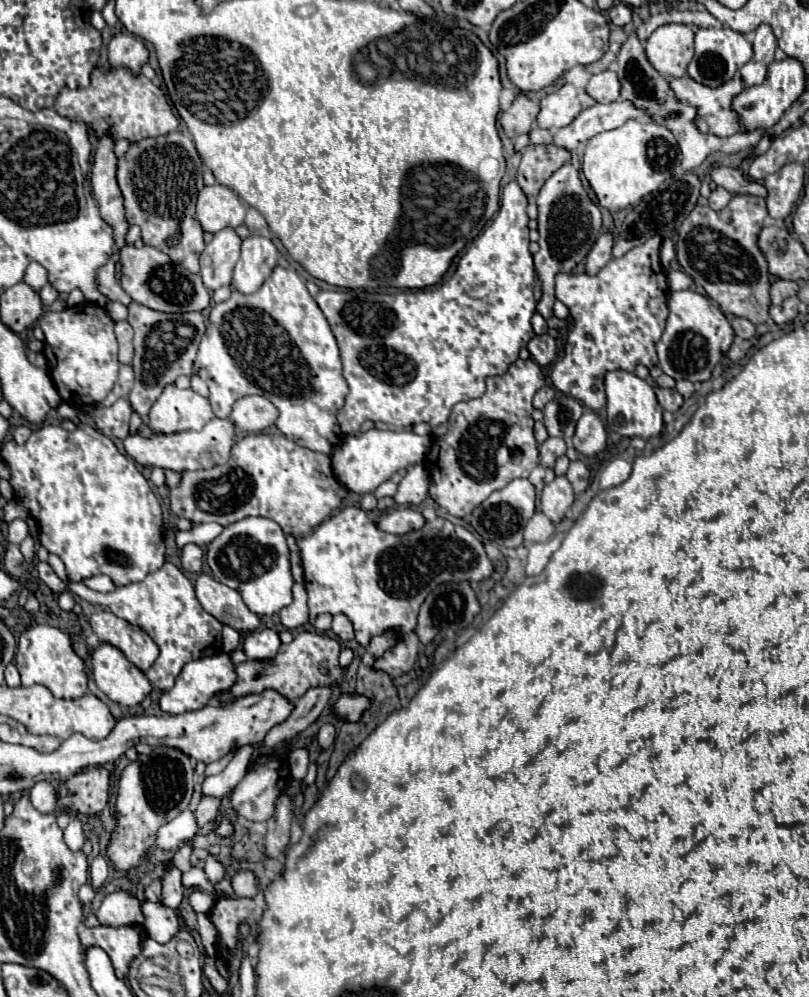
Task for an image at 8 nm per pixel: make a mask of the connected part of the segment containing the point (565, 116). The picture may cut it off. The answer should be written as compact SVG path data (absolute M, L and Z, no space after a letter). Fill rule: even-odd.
M565 83L561 89L545 95L539 101L541 111L537 115L537 125L541 129L549 129L549 131L561 129L561 127L569 125L583 109L587 109L591 105L593 105L593 99L589 99L589 95L585 95L585 89Z

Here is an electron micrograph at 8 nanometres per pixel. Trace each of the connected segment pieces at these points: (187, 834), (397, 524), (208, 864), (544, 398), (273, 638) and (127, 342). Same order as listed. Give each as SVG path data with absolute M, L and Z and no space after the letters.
M185 809L181 815L177 815L173 821L165 823L157 833L157 847L159 849L179 849L181 845L189 843L195 835L199 835L197 817L193 811Z
M395 507L395 509L389 509L387 513L383 513L379 523L375 521L375 525L385 533L405 535L417 527L423 527L425 519L419 511L415 511L411 507Z
M213 855L207 857L203 871L205 871L205 875L207 875L207 879L209 879L211 883L219 883L219 881L225 877L225 867L223 867L223 863L219 863L217 857L213 857Z
M545 385L545 387L541 387L541 389L535 393L535 397L533 397L533 407L535 407L535 409L543 409L545 403L549 403L549 401L553 401L553 399L555 399L555 391Z
M273 629L251 631L243 641L243 653L247 659L273 659L279 651L279 635Z
M127 321L115 323L115 335L119 343L119 363L131 363L133 359L133 329Z

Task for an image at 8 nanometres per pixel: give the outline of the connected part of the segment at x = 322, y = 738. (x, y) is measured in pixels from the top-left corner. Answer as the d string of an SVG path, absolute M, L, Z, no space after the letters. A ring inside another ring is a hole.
M325 723L325 725L319 729L317 739L319 739L319 745L321 745L323 749L331 747L333 741L335 741L335 725L333 725L333 723Z

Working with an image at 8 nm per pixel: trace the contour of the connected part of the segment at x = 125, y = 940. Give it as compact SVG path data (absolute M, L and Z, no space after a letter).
M93 927L93 929L83 929L79 933L83 949L89 947L89 943L99 945L101 949L107 951L107 955L113 961L113 967L117 971L119 979L127 977L131 961L141 953L141 941L143 941L143 931L141 927Z

